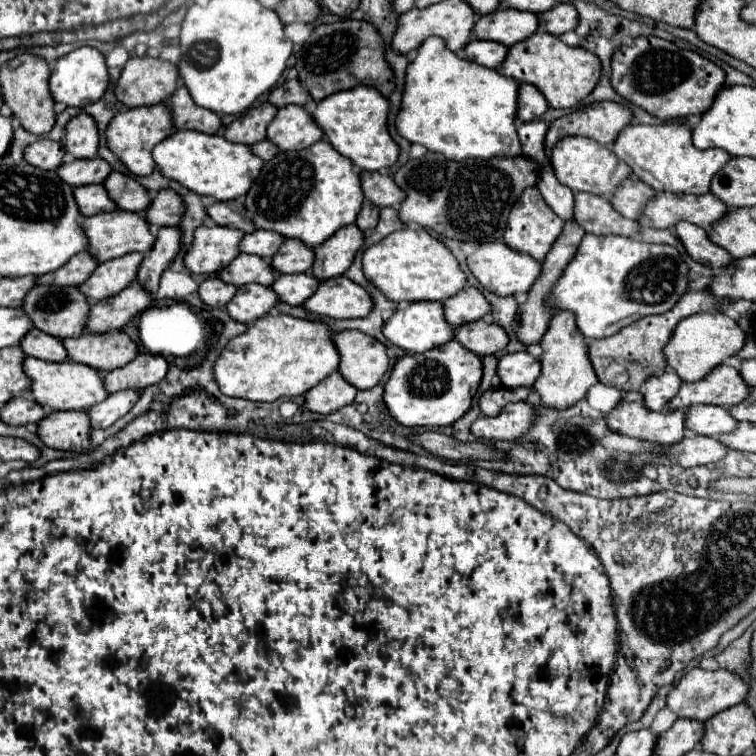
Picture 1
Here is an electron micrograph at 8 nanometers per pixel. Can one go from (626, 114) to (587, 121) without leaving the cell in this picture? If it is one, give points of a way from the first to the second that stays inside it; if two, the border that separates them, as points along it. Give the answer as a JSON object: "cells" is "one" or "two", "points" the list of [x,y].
{"cells":"one","points":[[606,125]]}

